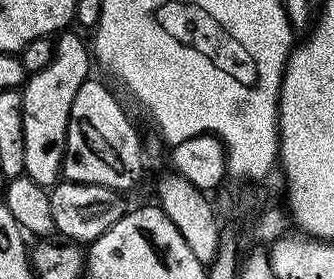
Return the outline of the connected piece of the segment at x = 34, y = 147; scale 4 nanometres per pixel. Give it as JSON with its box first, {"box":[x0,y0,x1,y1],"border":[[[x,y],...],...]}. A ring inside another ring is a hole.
{"box":[21,29,91,189],"border":[[[73,29],[66,30],[64,33],[58,34],[56,36],[55,42],[53,44],[53,59],[47,66],[38,71],[32,72],[26,78],[23,84],[23,90],[21,91],[21,96],[23,97],[23,165],[25,166],[24,178],[35,181],[35,185],[44,187],[46,189],[52,189],[57,186],[59,180],[62,178],[61,174],[61,162],[65,156],[65,138],[67,137],[67,125],[69,124],[69,118],[71,117],[71,101],[75,101],[75,93],[79,93],[79,85],[83,85],[86,79],[90,78],[91,71],[89,71],[89,59],[91,63],[91,51],[85,43],[80,39],[79,36],[73,32]]]}

